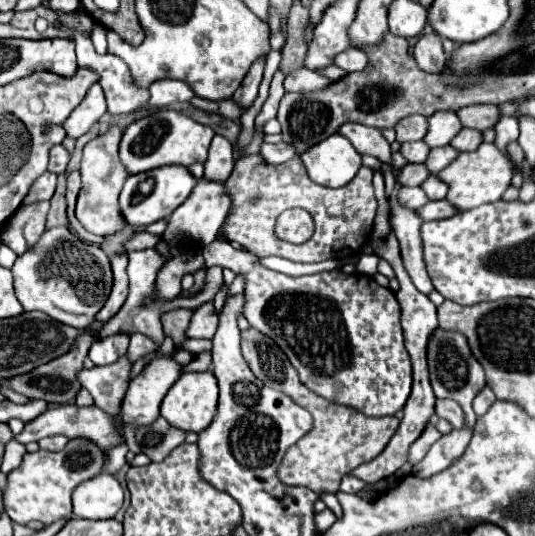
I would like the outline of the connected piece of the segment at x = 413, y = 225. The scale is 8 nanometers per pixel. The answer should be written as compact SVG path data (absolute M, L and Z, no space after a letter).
M396 183L394 193L390 195L390 227L394 237L400 243L402 251L402 263L404 269L408 271L412 283L416 285L418 291L428 295L434 287L430 285L430 277L424 267L422 259L422 239L420 239L420 225L424 223L418 211L406 209L398 203L398 189L400 183Z

